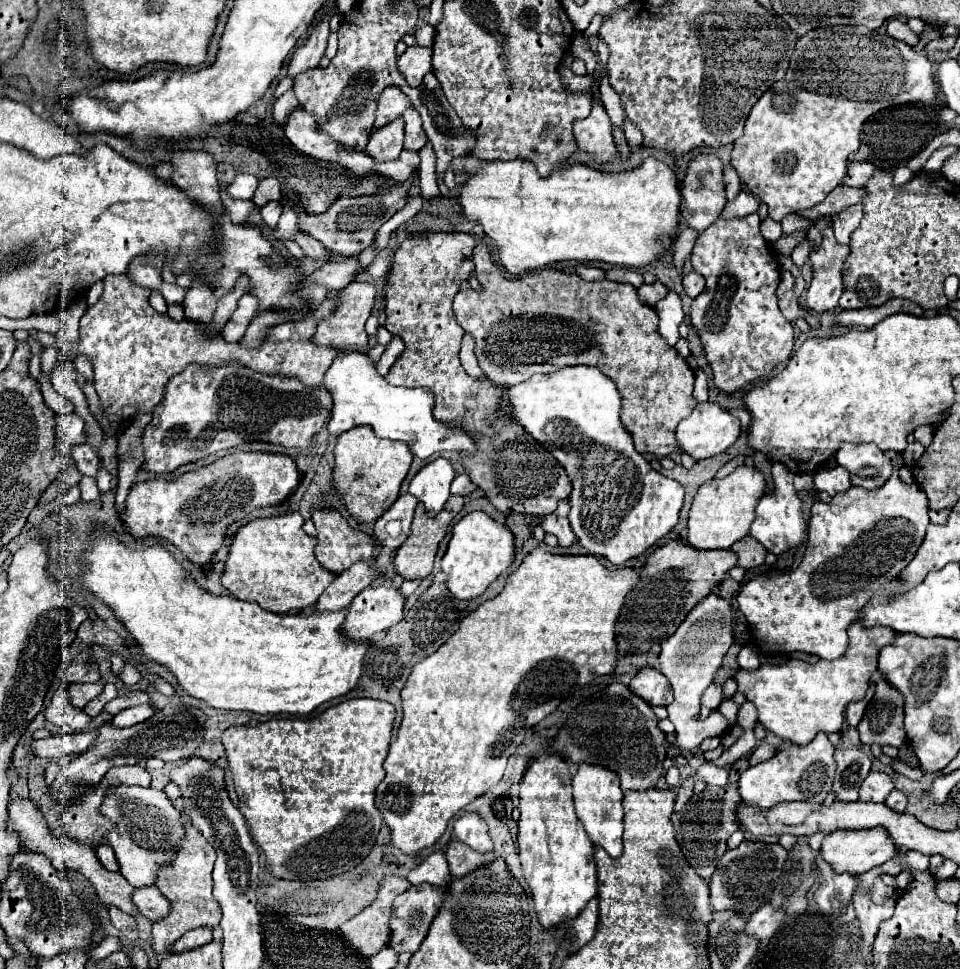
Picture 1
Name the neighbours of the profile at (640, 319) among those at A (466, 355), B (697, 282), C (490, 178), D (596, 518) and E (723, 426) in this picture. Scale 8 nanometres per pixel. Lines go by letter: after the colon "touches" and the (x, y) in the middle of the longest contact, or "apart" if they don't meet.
A: touches (474, 353)
B: apart
C: touches (531, 271)
D: touches (606, 377)
E: touches (678, 424)

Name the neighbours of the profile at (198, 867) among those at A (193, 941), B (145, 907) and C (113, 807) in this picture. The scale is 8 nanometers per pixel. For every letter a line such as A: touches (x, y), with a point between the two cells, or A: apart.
A: touches (186, 932)
B: touches (167, 902)
C: touches (174, 848)

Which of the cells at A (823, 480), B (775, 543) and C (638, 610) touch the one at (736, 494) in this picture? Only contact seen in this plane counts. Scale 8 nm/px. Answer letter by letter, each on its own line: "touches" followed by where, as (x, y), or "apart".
A: apart
B: touches (754, 512)
C: touches (705, 549)

